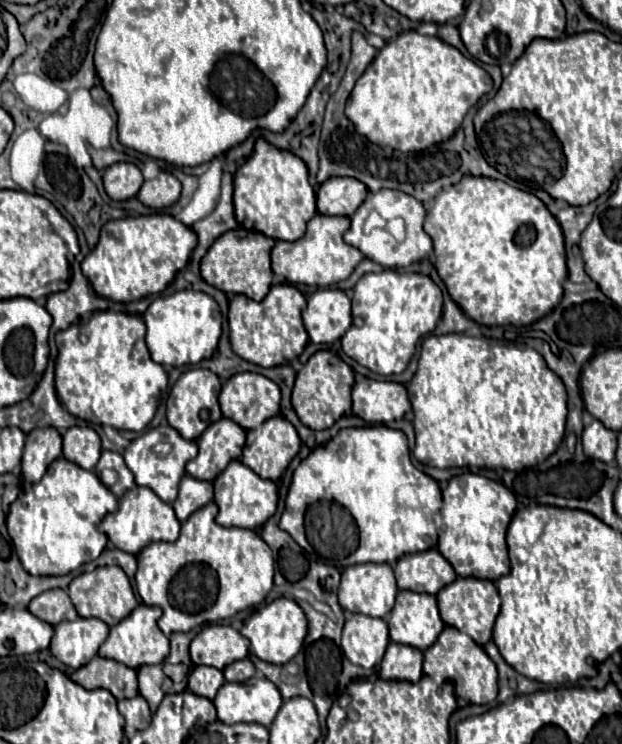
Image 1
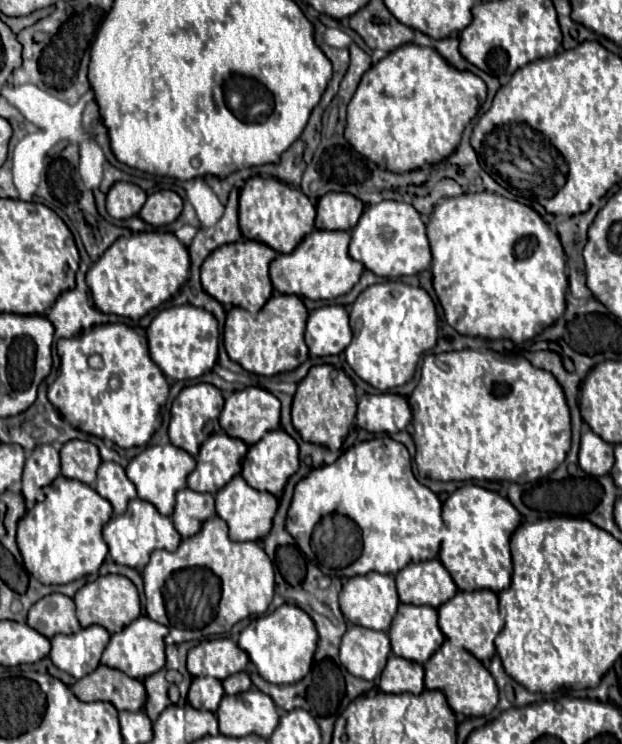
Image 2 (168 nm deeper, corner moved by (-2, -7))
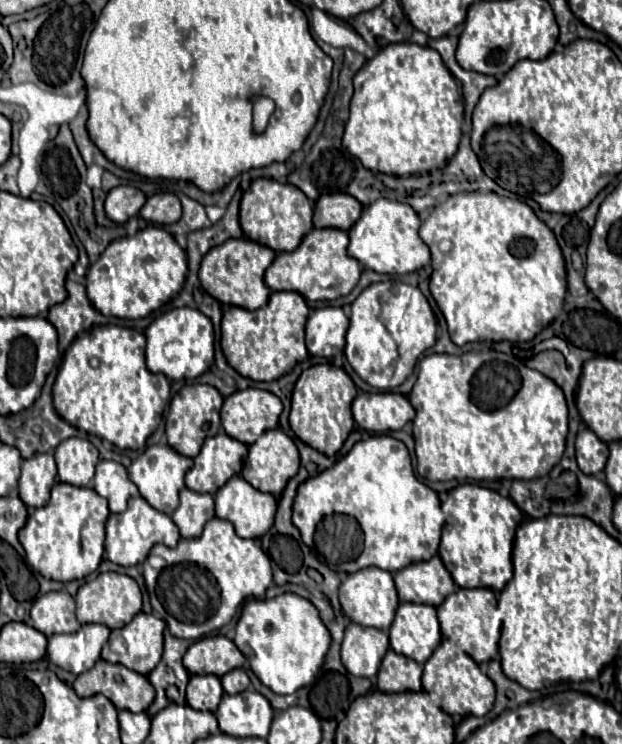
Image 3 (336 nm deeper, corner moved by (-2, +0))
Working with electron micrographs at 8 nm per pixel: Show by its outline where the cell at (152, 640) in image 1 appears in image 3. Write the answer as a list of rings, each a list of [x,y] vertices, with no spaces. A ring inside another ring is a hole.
[[[137,613],[131,623],[113,631],[113,637],[121,637],[125,645],[125,653],[117,653],[111,649],[111,641],[103,647],[101,657],[109,663],[121,663],[131,671],[147,675],[155,669],[163,655],[163,629],[165,623],[147,613]]]

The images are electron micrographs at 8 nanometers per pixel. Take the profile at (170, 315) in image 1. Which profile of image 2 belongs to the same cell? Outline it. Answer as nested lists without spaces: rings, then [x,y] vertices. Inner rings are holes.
[[[175,306],[159,312],[147,328],[149,358],[171,380],[193,380],[211,372],[217,362],[219,326],[215,316],[195,306]]]

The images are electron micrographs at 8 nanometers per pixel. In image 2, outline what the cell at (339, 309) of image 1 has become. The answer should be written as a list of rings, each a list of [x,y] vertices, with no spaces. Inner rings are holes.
[[[323,306],[311,312],[307,320],[305,342],[313,356],[333,356],[351,342],[349,316],[343,306]]]

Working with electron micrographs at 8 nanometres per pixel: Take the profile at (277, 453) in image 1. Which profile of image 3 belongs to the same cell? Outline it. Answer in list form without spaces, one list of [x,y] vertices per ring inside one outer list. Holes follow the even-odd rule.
[[[269,429],[267,433],[263,433],[263,437],[259,437],[259,441],[255,441],[255,445],[249,447],[249,457],[245,461],[241,475],[255,489],[279,497],[281,491],[285,489],[287,481],[297,473],[297,469],[299,469],[299,451],[297,451],[293,439],[287,433],[283,433],[281,429]]]

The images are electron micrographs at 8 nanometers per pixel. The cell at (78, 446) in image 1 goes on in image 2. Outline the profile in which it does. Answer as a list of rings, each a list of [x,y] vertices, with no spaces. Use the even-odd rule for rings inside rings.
[[[71,440],[61,448],[61,474],[65,478],[93,486],[99,464],[99,450],[87,440]]]

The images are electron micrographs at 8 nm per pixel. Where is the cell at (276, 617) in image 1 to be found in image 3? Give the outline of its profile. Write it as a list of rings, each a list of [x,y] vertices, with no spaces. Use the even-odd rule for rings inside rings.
[[[283,593],[273,599],[247,601],[233,641],[263,685],[279,695],[289,695],[313,683],[327,655],[331,635],[311,601],[295,593]]]

